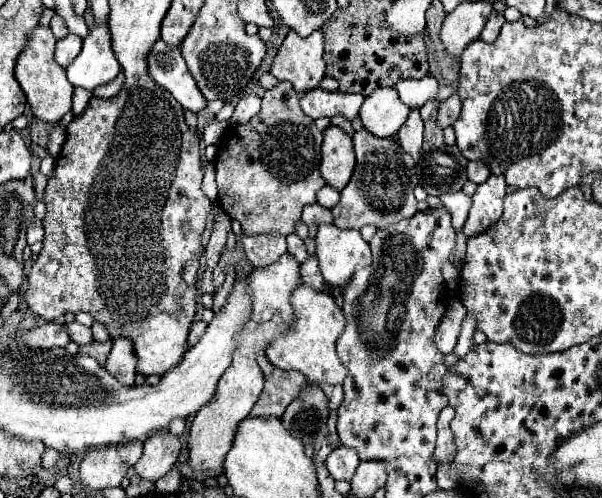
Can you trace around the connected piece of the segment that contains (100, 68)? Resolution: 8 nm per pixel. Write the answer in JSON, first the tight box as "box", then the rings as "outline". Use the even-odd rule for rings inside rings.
{"box":[67,24,121,90],"outline":[[[95,24],[89,36],[83,40],[81,54],[67,68],[67,78],[73,86],[95,90],[109,84],[121,72],[121,66],[111,48],[111,34],[107,24]]]}

